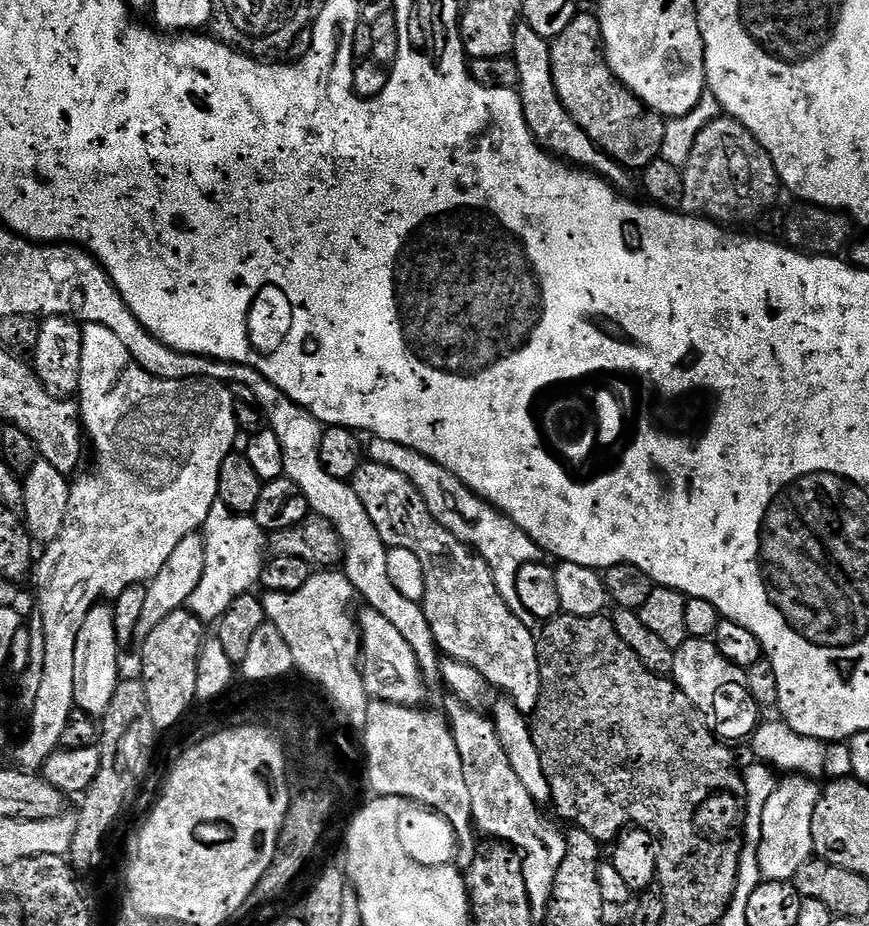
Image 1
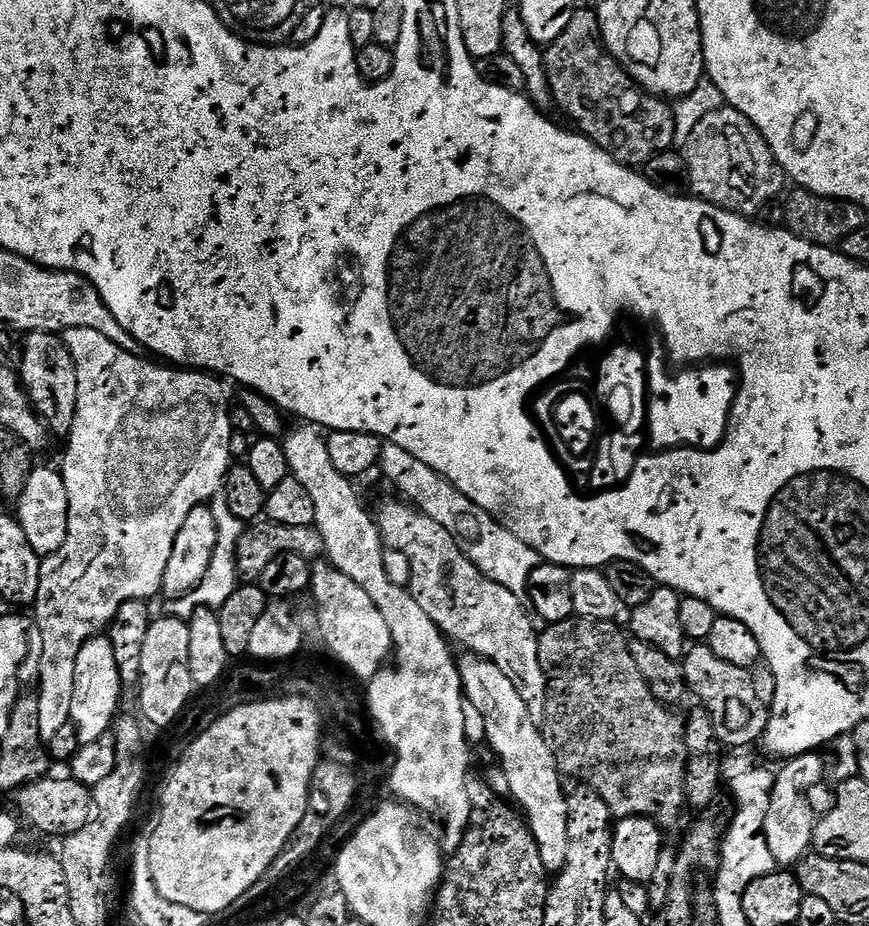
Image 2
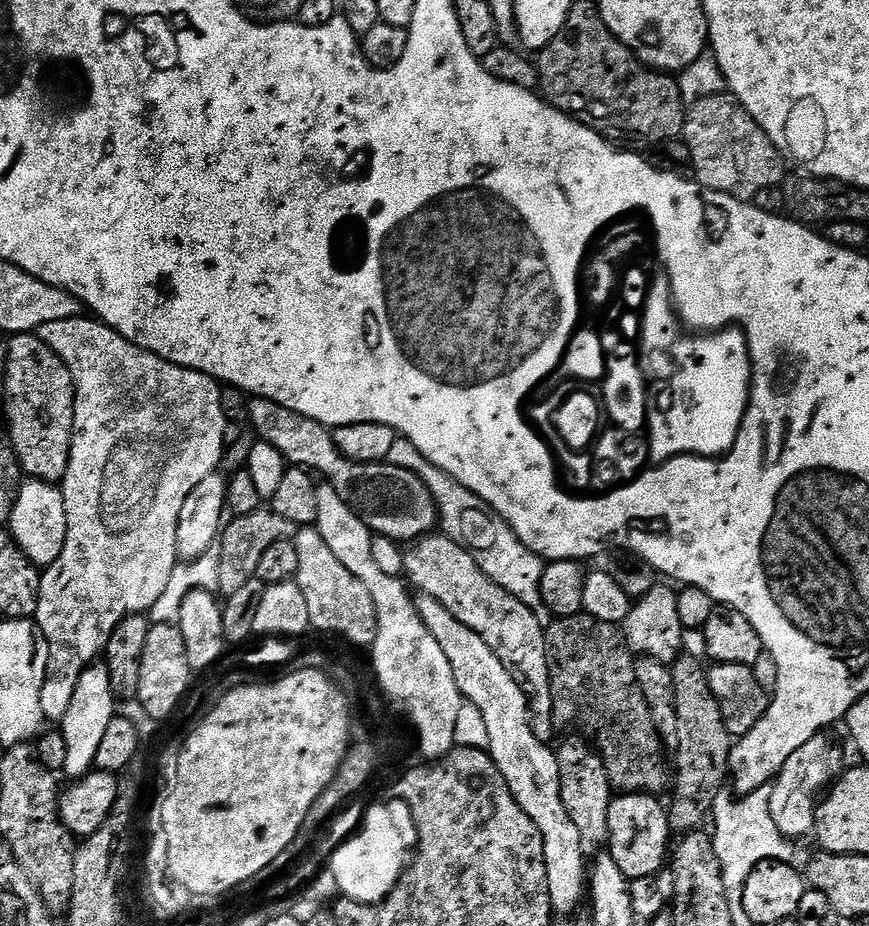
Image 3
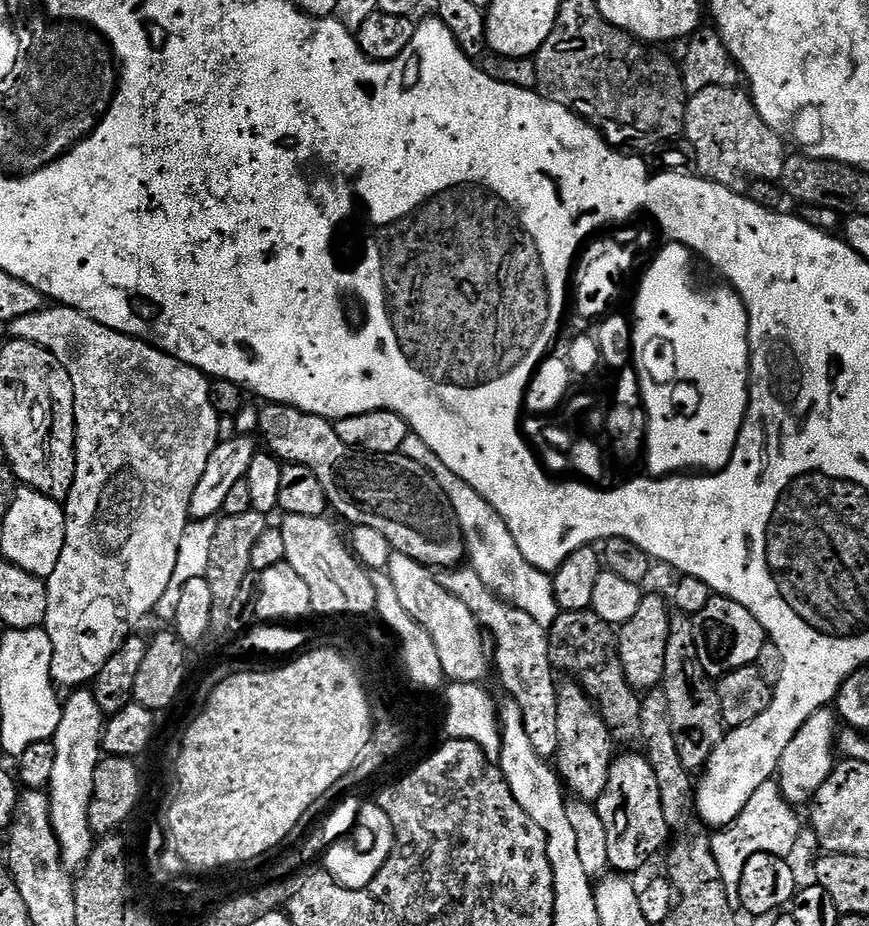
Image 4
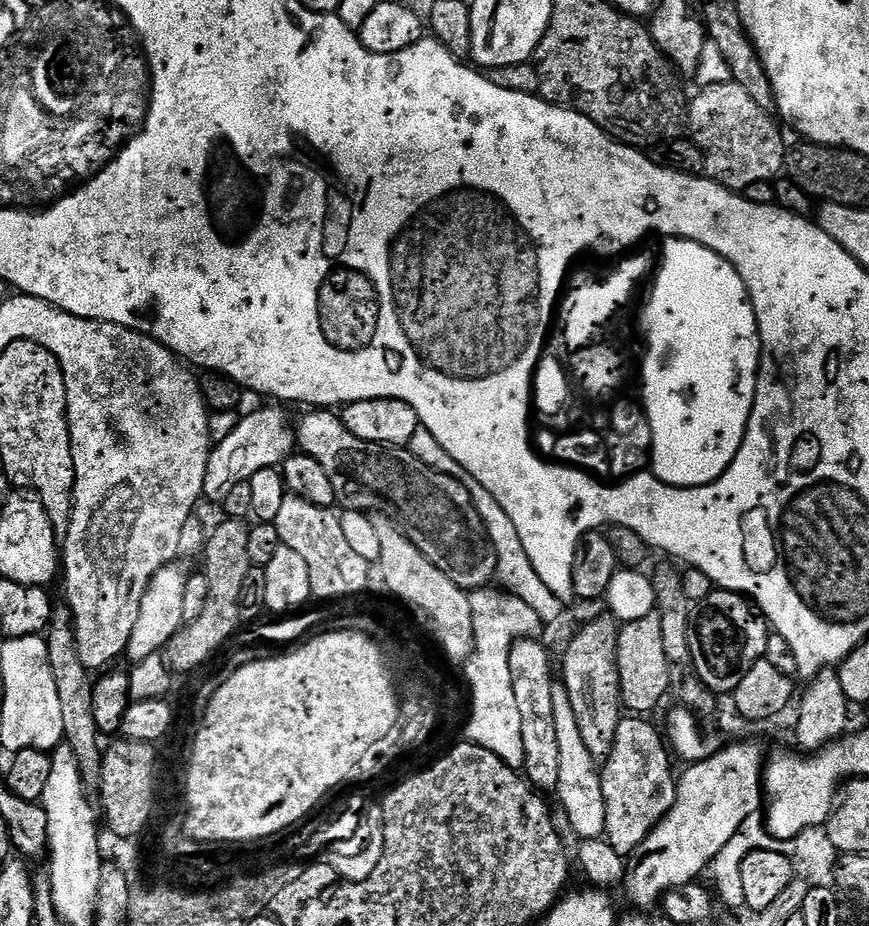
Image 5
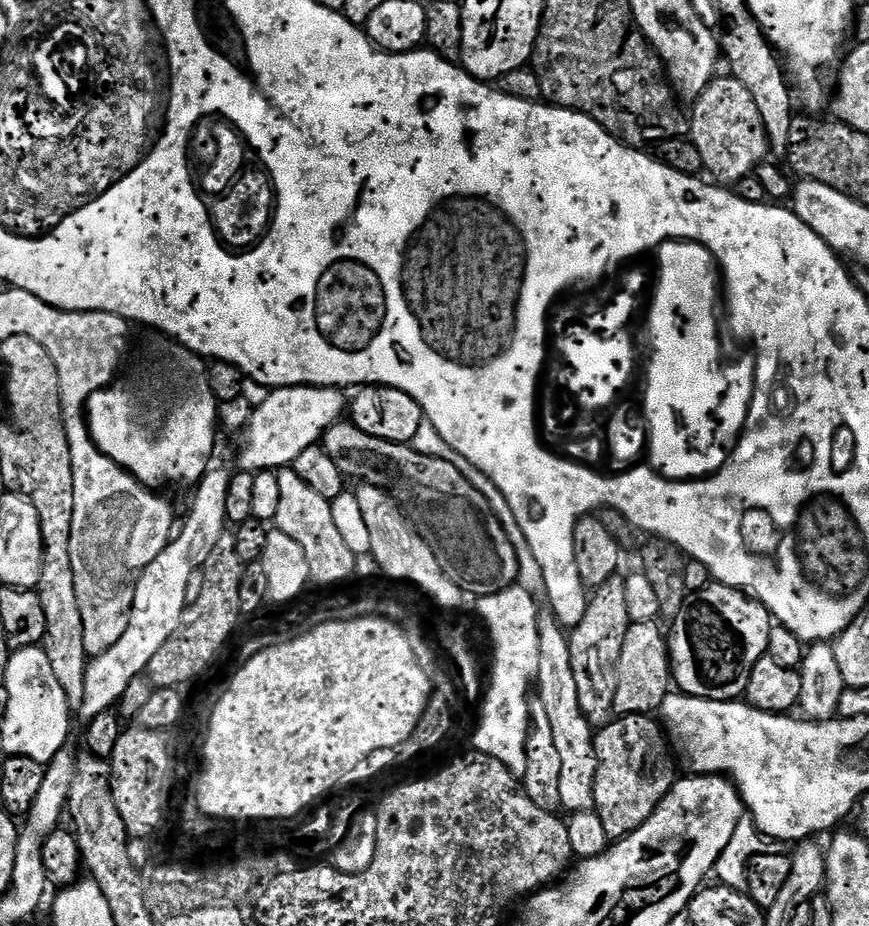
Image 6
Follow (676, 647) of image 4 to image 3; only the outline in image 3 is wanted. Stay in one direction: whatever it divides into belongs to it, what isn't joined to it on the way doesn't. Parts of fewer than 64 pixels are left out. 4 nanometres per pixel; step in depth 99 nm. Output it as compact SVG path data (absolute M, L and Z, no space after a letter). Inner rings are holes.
M682 654L671 665L674 678L674 710L678 710L678 738L674 745L676 751L676 776L674 772L674 788L672 804L668 808L668 827L673 833L687 834L703 829L704 819L708 820L715 809L715 799L725 791L729 779L728 759L732 753L734 738L726 730L726 722L722 718L722 710L718 710L718 702L710 690L708 671L694 657Z

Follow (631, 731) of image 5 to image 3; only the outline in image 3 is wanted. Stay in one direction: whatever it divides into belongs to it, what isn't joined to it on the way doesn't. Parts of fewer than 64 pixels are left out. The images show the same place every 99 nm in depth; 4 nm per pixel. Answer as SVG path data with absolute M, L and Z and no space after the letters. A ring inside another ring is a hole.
M625 792L613 795L608 815L607 851L611 852L618 870L626 874L628 881L655 877L660 867L665 867L670 856L670 829L668 808L660 805L655 795L646 792Z

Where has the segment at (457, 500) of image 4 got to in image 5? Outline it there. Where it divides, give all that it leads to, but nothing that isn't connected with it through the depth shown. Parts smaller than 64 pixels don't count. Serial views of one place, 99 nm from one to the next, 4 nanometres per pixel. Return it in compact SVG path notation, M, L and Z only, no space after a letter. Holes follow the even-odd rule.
M422 427L414 430L414 438L406 447L414 454L414 458L426 462L426 466L430 466L442 474L450 474L455 480L462 482L462 486L466 486L466 490L470 490L470 498L474 498L474 506L486 526L488 536L496 551L496 580L499 587L503 591L522 598L522 602L526 602L526 606L532 607L534 614L538 614L538 618L545 625L554 623L563 614L565 605L550 592L550 586L546 586L546 582L542 582L542 578L538 578L538 570L534 570L534 566L530 566L530 558L522 546L522 538L518 538L518 530L514 530L514 522L510 522L510 518L506 518L506 510L502 510L502 506L498 506L494 494L490 494L490 490L486 490L486 486L482 486L482 482L478 482L478 478L474 478L474 474L462 470L462 466L458 466L458 462L454 462L454 458L450 458L450 454L446 454L446 450L442 450L442 446L438 446L438 438L434 438L434 434L430 434L430 430Z

